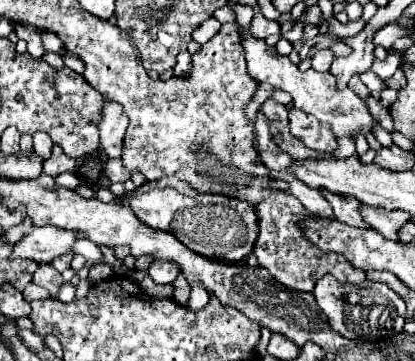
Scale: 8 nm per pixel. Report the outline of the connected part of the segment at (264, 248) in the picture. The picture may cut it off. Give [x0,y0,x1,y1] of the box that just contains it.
[254,191,366,291]

